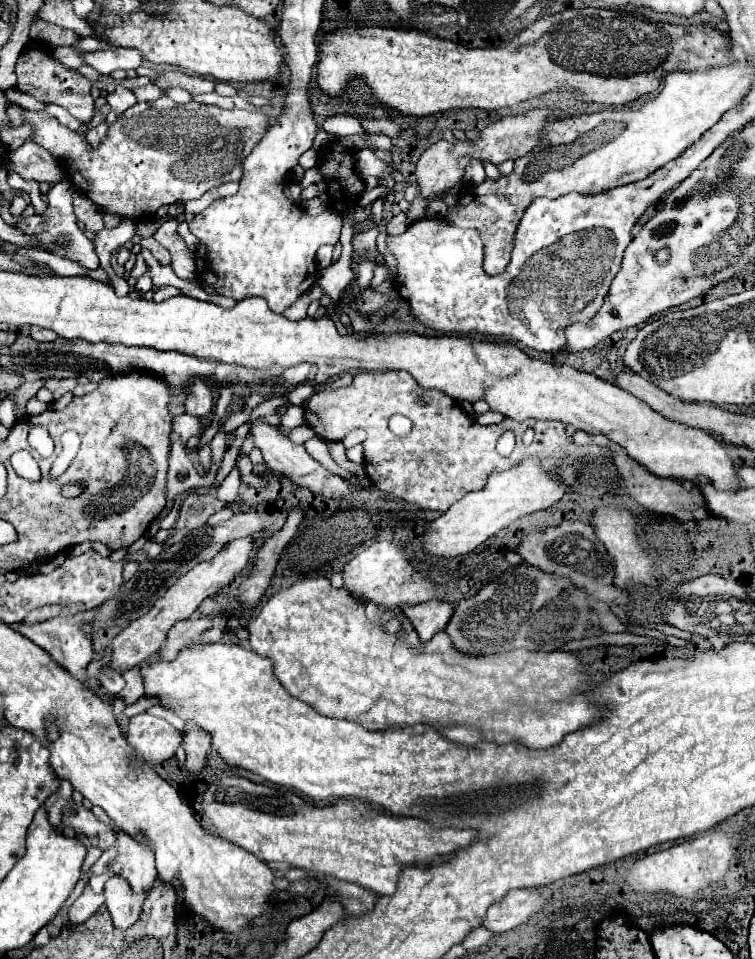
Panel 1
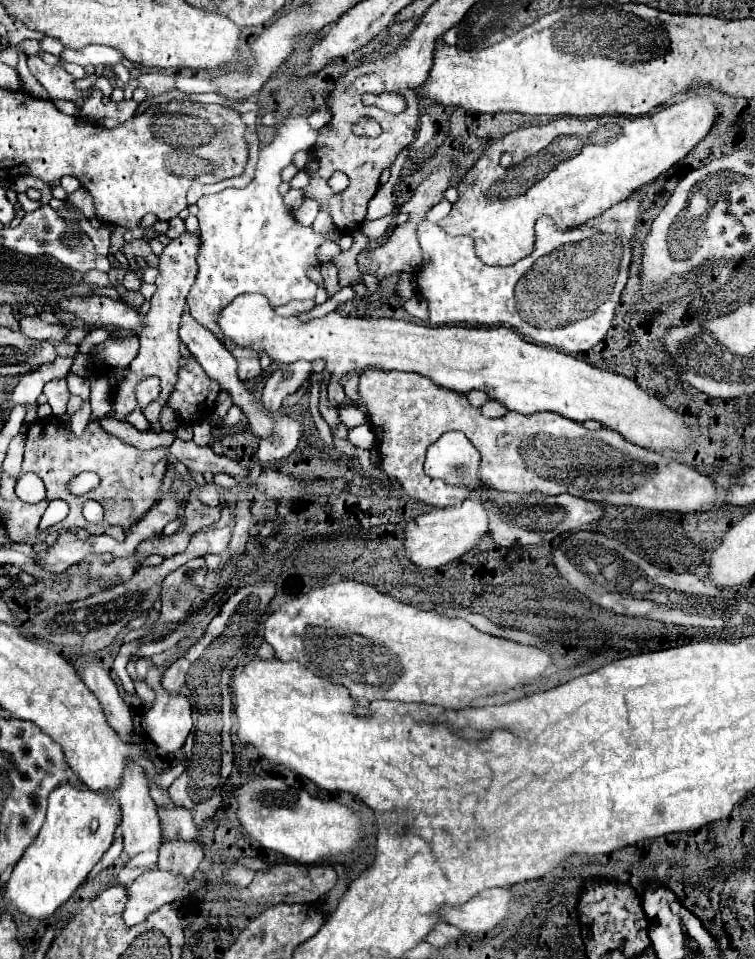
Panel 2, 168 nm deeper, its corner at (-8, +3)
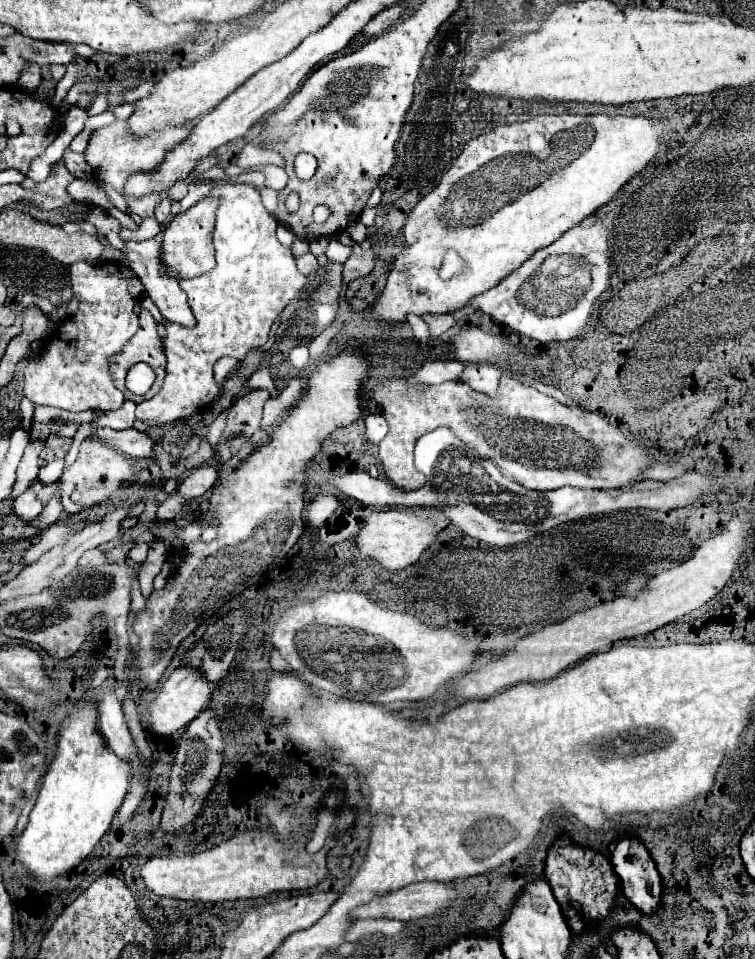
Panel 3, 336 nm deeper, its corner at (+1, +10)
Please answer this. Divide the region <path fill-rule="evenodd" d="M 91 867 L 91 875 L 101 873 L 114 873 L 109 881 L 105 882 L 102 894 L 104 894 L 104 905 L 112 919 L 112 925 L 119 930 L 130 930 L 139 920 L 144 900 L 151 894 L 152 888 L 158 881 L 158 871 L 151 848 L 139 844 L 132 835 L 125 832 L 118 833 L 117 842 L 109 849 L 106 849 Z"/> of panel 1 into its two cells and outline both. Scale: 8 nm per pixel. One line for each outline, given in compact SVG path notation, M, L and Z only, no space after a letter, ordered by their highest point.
M120 832L117 842L102 854L91 867L91 875L119 874L127 880L132 894L148 898L158 881L151 848L136 842L132 835Z
M119 874L105 882L102 894L112 925L119 930L130 930L143 912L144 896L132 894L127 880Z

